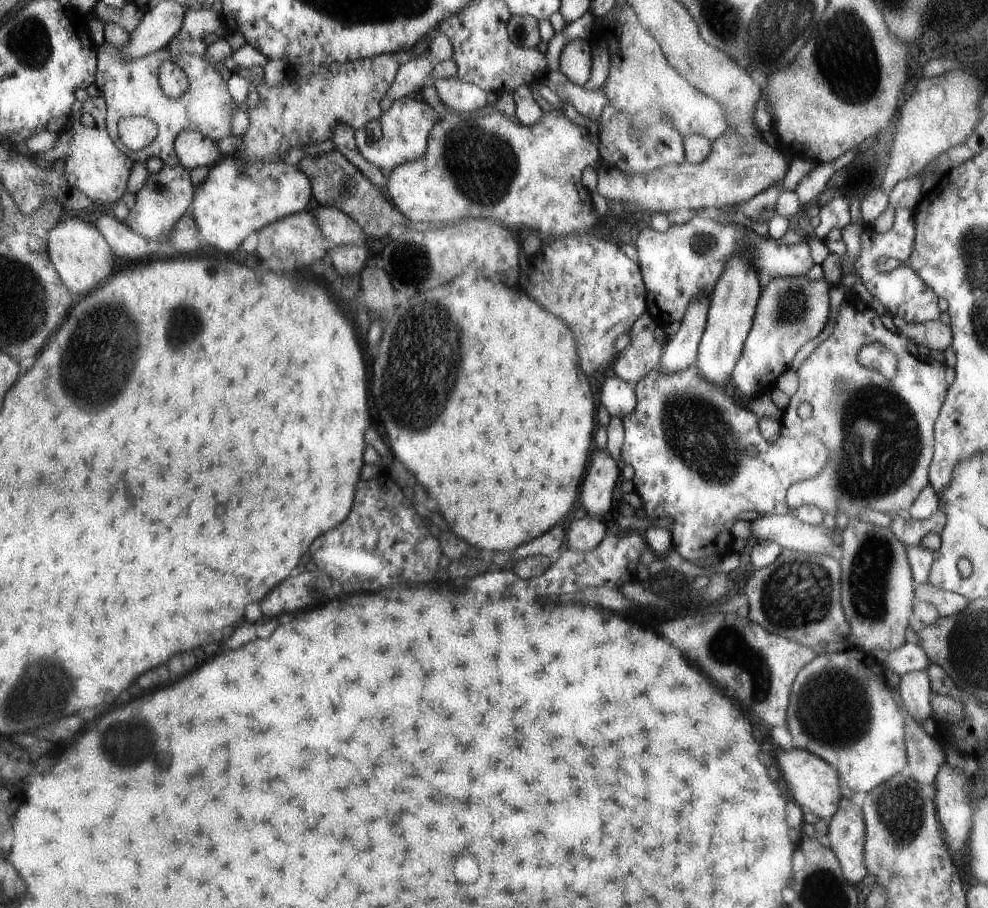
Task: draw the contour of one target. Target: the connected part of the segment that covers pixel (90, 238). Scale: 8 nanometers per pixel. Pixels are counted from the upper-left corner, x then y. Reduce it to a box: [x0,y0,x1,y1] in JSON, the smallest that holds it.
[47,218,115,298]

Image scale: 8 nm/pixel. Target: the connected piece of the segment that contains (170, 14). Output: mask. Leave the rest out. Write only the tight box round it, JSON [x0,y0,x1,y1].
[121,2,189,60]

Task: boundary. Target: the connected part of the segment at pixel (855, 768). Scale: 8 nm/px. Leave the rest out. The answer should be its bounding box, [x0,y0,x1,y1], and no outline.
[787,648,907,794]

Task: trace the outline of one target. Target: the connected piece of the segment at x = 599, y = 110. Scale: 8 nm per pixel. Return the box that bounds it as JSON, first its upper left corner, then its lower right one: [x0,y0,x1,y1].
[545,70,609,126]

